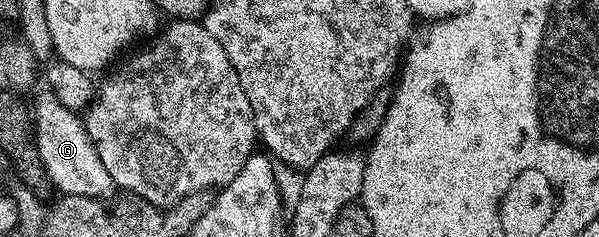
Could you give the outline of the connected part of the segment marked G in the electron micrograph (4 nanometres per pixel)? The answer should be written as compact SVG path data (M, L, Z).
M45 91L36 101L36 109L34 105L34 144L40 162L44 164L44 171L49 182L60 188L61 194L82 195L96 198L107 198L107 193L114 189L110 175L106 171L106 167L102 167L102 163L98 159L98 151L94 147L94 143L90 139L90 135L84 129L84 123L81 114L77 110L66 107L51 92Z

